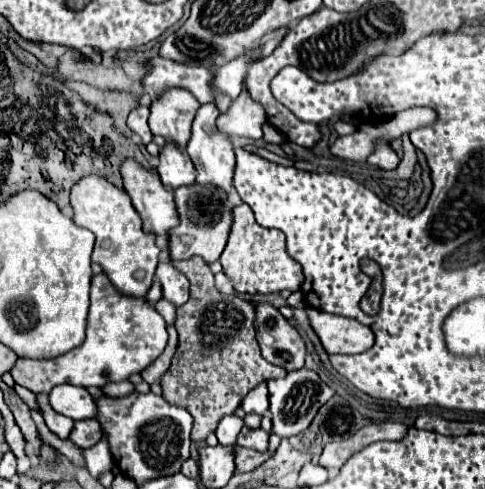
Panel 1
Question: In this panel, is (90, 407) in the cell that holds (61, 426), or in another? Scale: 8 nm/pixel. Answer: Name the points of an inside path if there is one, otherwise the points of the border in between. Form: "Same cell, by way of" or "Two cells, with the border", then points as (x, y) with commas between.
Two cells, with the border (48, 394), (49, 403), (51, 404), (52, 410), (57, 411), (57, 413), (60, 413), (65, 417), (74, 419), (75, 421)

